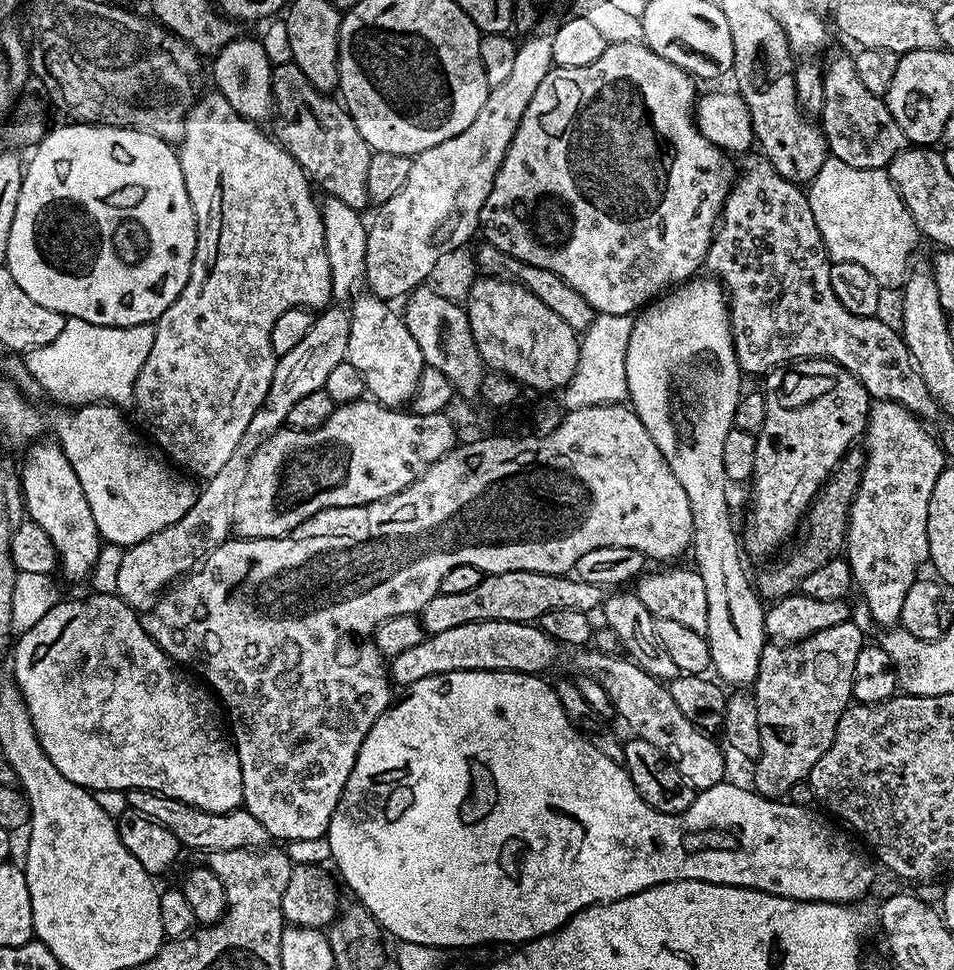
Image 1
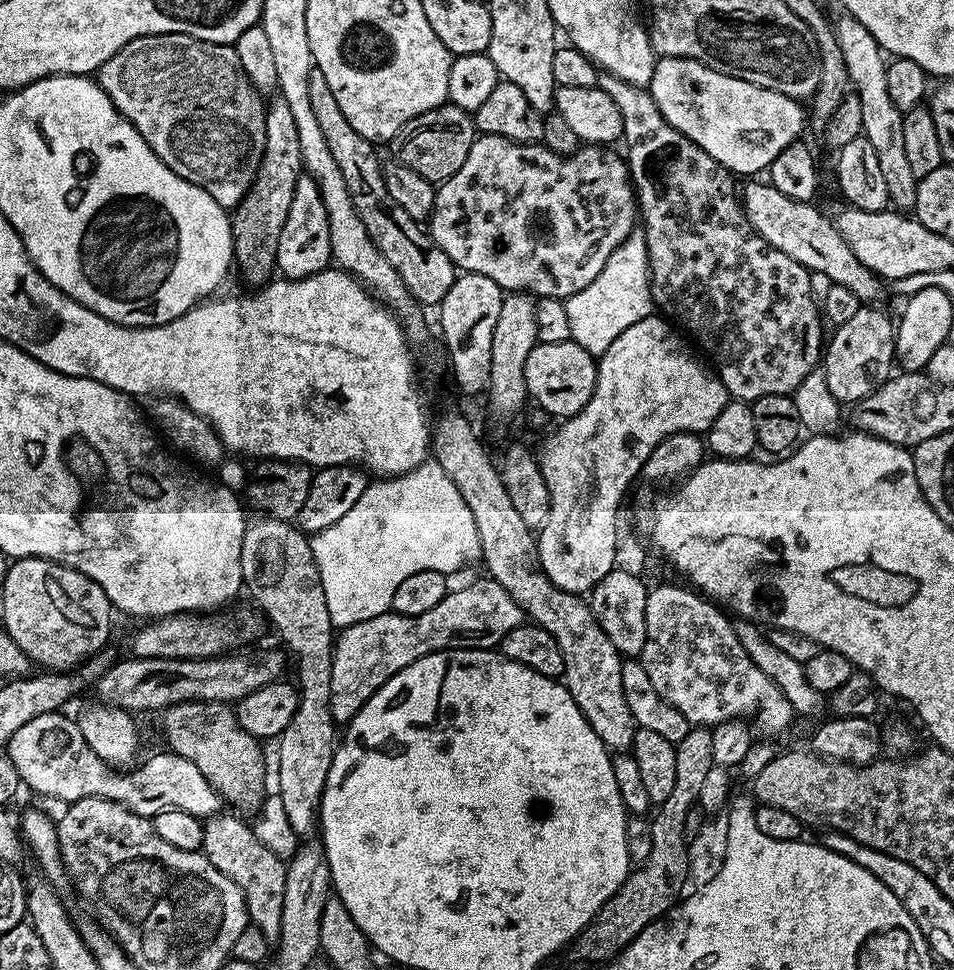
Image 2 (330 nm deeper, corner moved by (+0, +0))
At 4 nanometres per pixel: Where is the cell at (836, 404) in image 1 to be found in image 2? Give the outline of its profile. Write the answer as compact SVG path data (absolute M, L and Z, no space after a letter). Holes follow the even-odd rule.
M862 306L850 322L839 325L831 333L822 356L822 371L834 398L841 405L855 405L876 389L883 386L894 375L894 365L898 360L896 324L883 312L880 306Z

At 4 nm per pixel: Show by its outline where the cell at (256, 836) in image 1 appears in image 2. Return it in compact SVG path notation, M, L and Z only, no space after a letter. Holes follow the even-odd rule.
M213 815L203 821L204 856L242 890L251 927L262 930L269 942L275 942L280 939L282 898L286 894L288 865L258 840L253 827L249 823L243 824L239 815L224 815Z

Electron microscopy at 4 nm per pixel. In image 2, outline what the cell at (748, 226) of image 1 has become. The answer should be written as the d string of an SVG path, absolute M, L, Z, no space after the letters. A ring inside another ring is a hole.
M603 70L597 71L596 82L603 92L610 94L610 98L614 98L614 104L618 106L618 110L624 119L622 140L623 143L629 144L628 152L626 151L626 163L628 171L632 174L632 183L638 197L638 216L642 221L642 228L644 224L642 235L648 246L648 273L652 275L653 305L665 317L673 318L672 316L677 316L681 324L679 324L679 327L689 337L696 336L697 342L708 351L709 357L707 356L707 359L714 365L714 371L720 377L720 381L724 383L724 388L729 397L751 402L766 394L787 396L795 392L802 382L802 378L806 378L810 373L817 371L822 360L822 349L826 344L826 332L824 336L826 324L822 319L821 305L812 290L812 273L798 262L794 262L794 258L782 254L782 250L770 246L770 242L766 242L758 235L754 226L748 220L748 216L744 213L744 206L741 197L738 195L738 184L736 188L735 182L737 183L737 181L734 179L733 173L722 167L714 158L710 158L710 154L706 154L706 150L699 148L690 138L686 138L678 130L674 130L674 126L667 124L647 88L639 88L630 82L622 82L622 78Z

